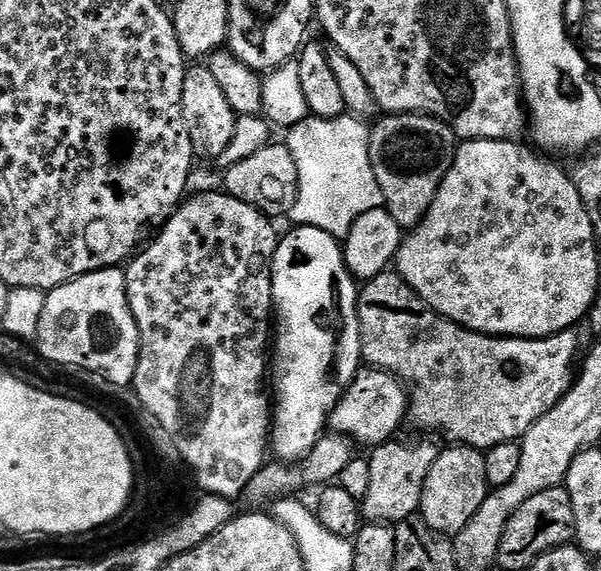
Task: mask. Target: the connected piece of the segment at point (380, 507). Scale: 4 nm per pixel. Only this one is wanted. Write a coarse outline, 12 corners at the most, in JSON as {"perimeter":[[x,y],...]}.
{"perimeter":[[382,443],[370,452],[364,520],[419,510],[440,448]]}

